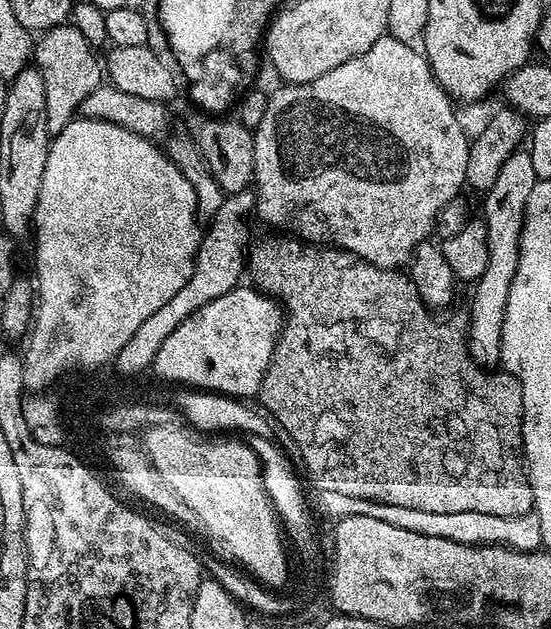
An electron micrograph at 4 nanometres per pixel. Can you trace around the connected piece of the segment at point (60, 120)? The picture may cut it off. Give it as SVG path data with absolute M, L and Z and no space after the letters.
M58 24L53 30L42 33L33 44L33 64L45 78L45 110L47 129L60 132L70 120L76 119L81 102L104 83L105 68L95 61L96 49L81 35L74 24Z

